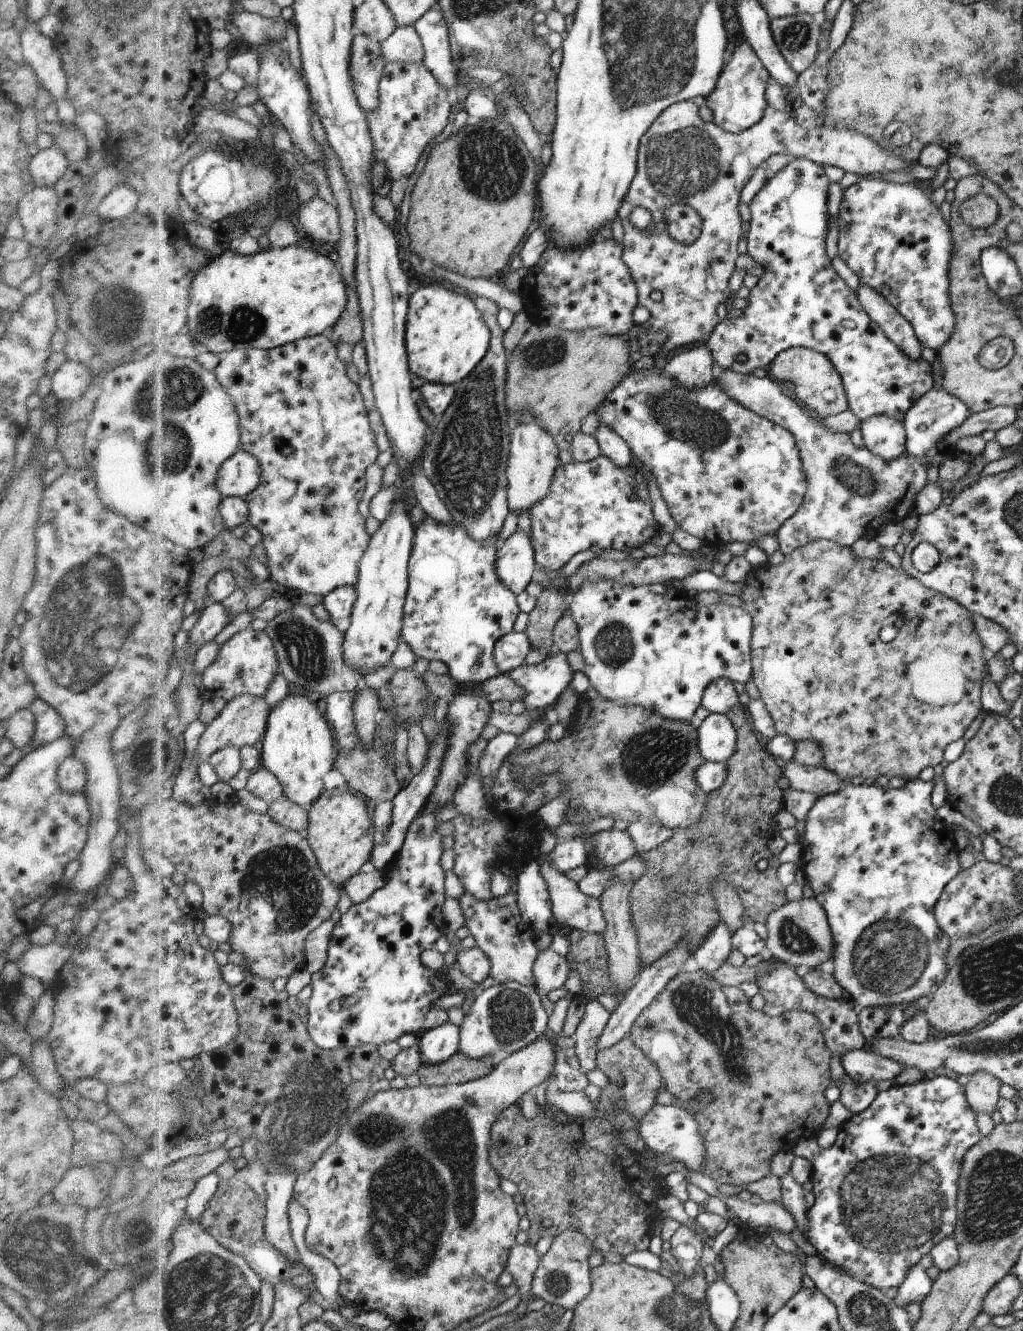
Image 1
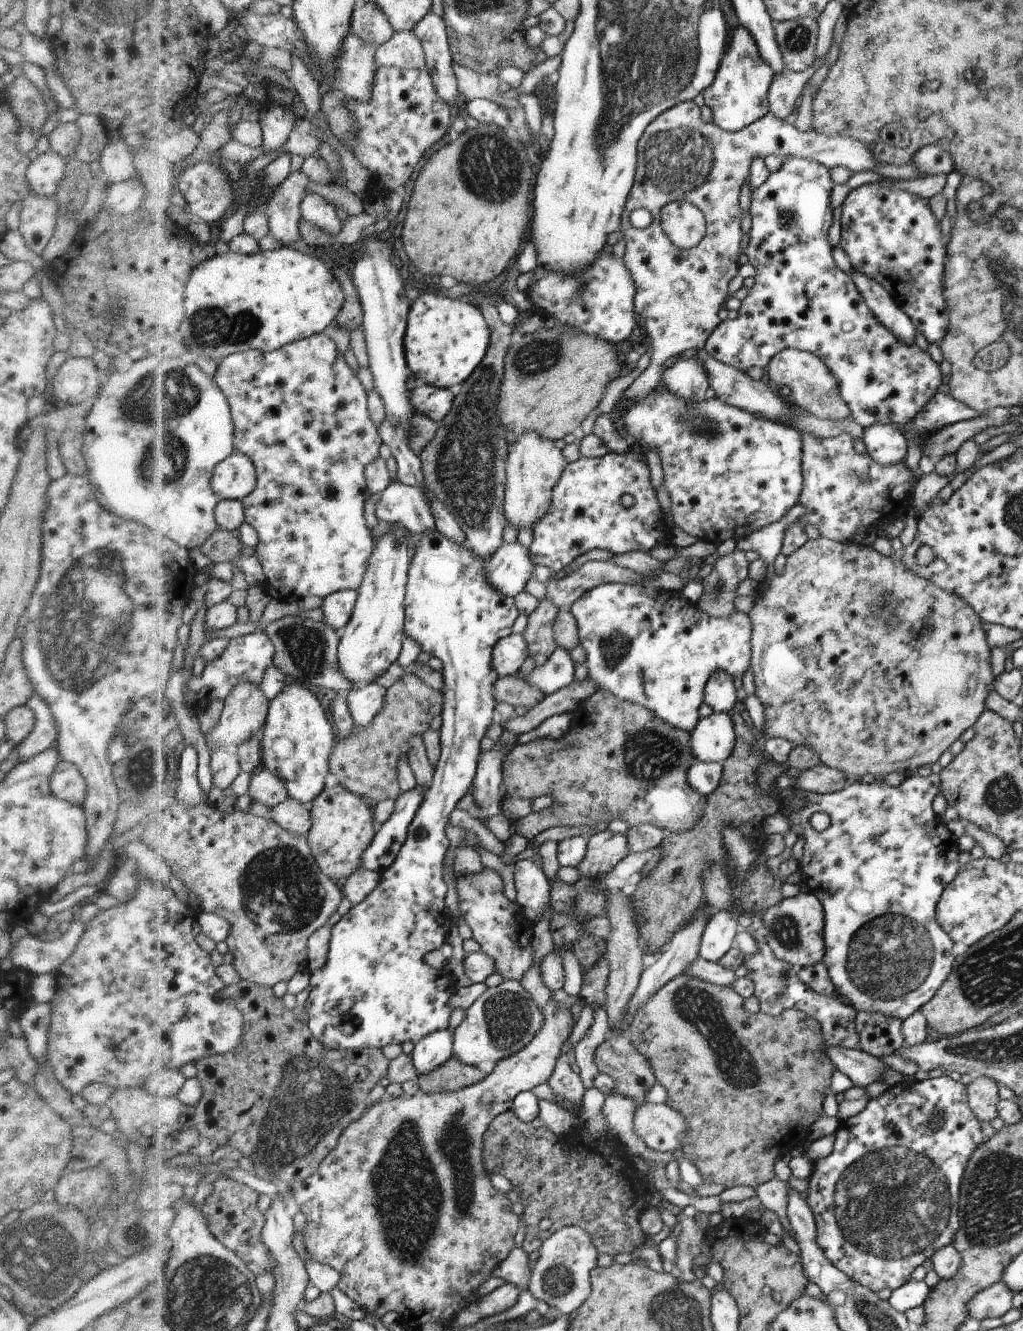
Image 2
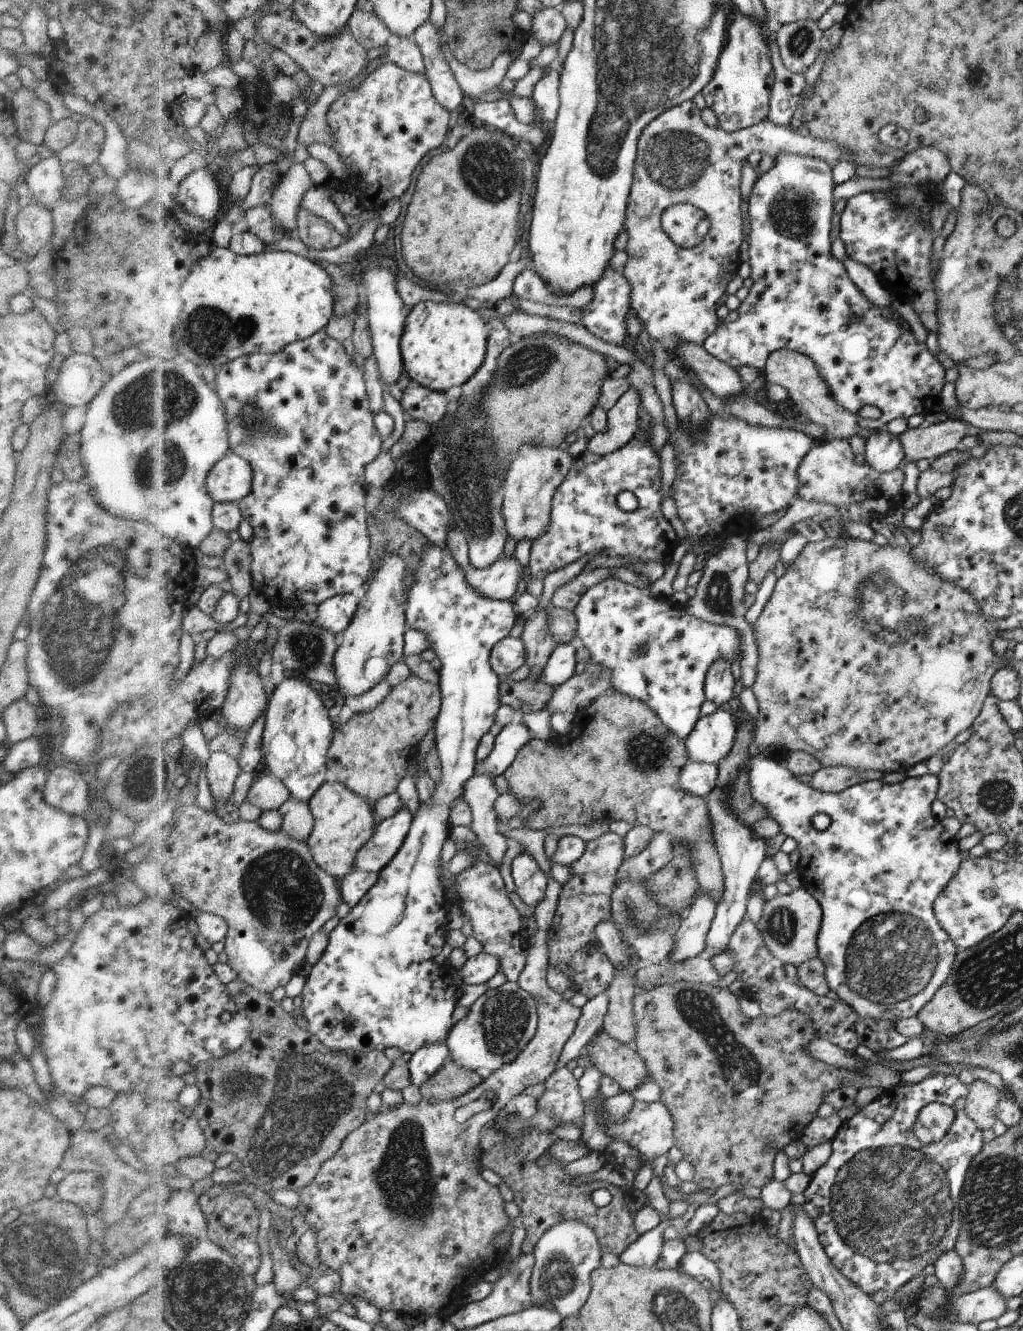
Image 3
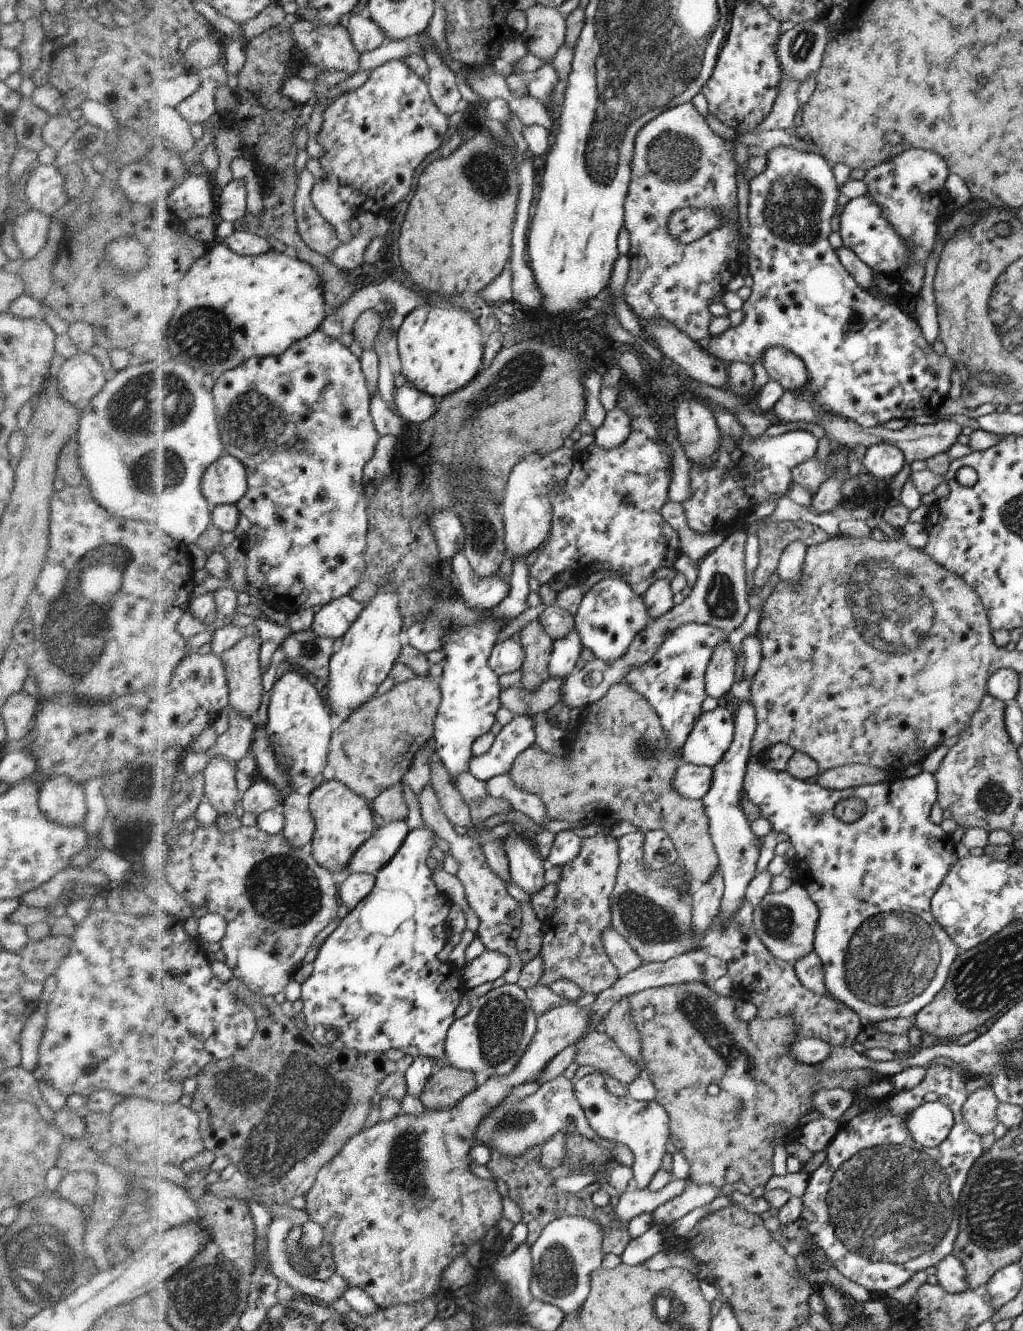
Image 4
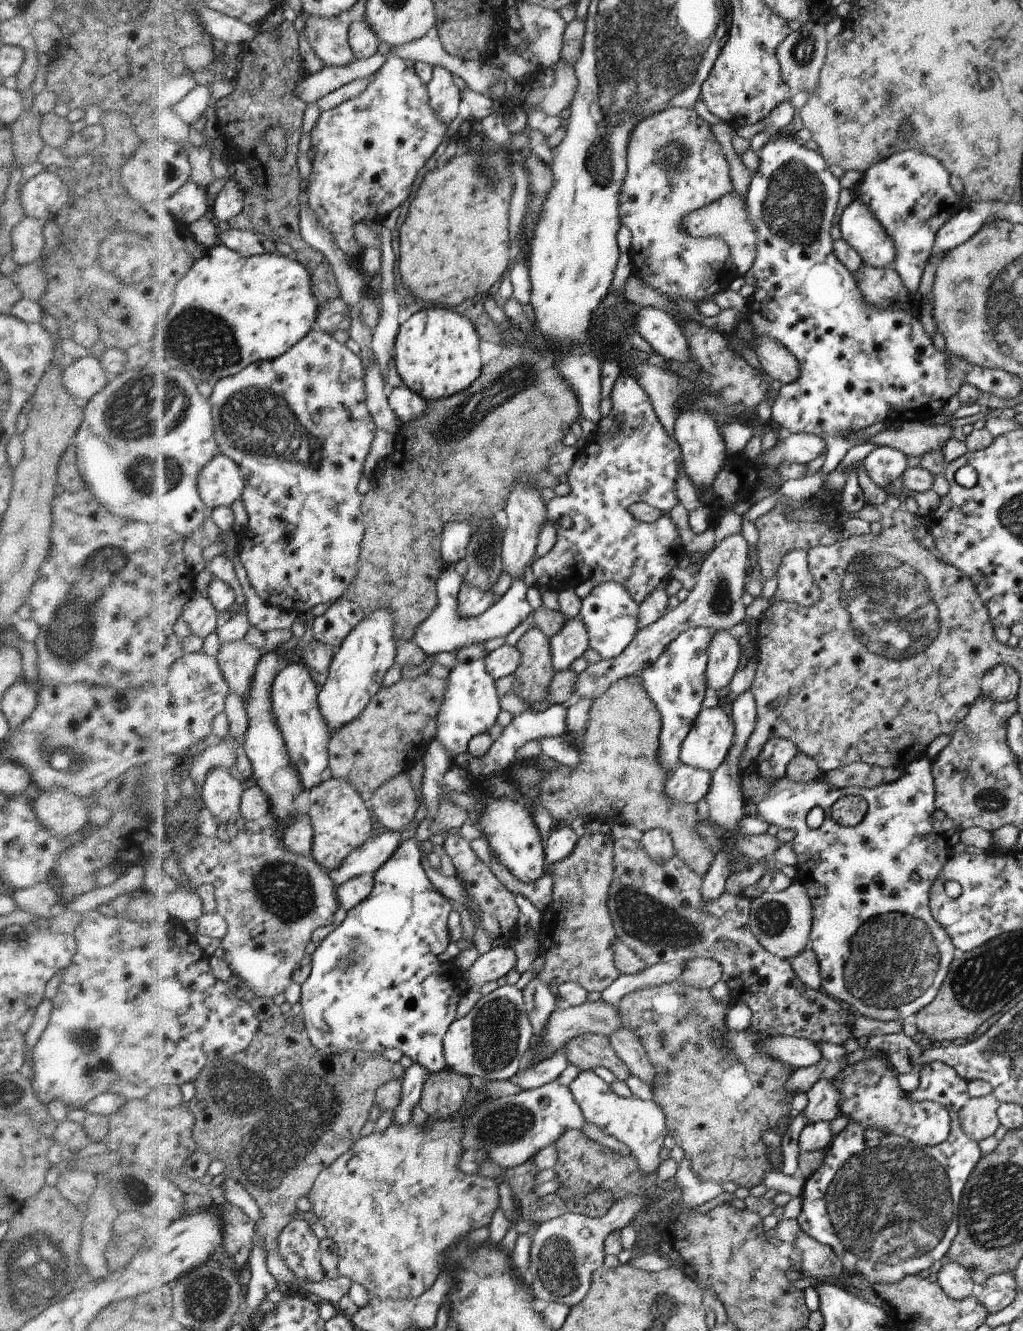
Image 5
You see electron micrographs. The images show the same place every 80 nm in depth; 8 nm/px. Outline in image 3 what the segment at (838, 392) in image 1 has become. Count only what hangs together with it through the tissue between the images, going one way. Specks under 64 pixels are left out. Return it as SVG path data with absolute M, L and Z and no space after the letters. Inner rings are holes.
M790 349L775 350L770 353L765 367L762 369L767 383L778 384L788 390L788 398L814 424L820 424L825 431L820 442L846 439L860 436L868 439L873 431L859 425L859 415L852 414L842 405L839 405L832 396L832 390L822 378L816 363L808 356Z

